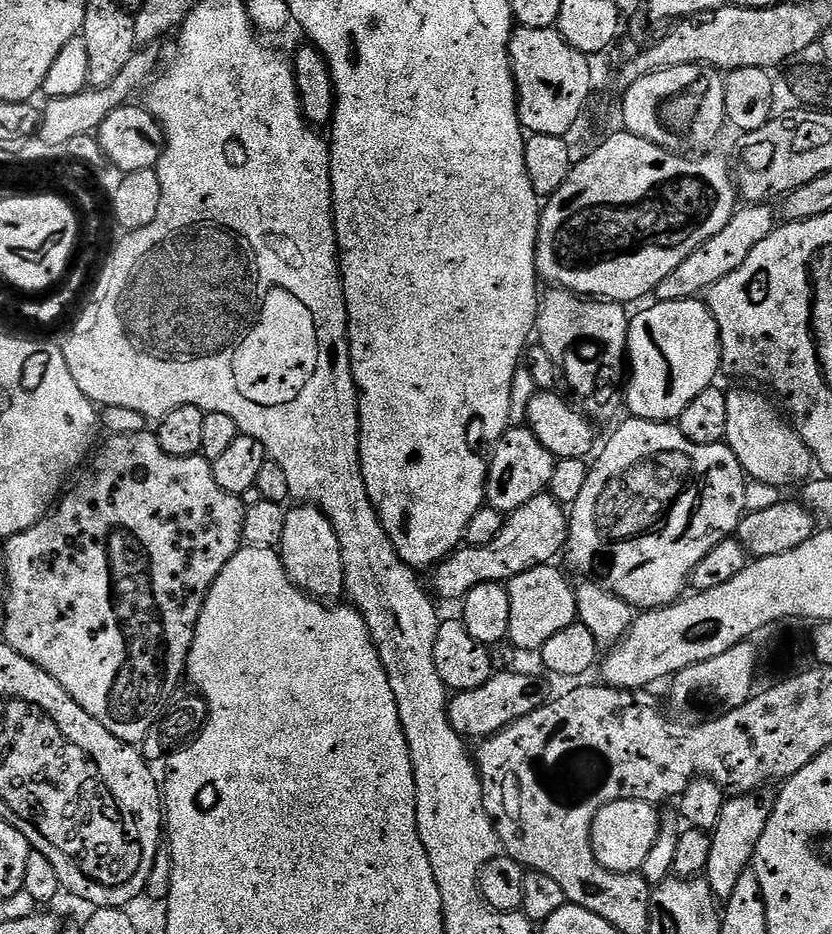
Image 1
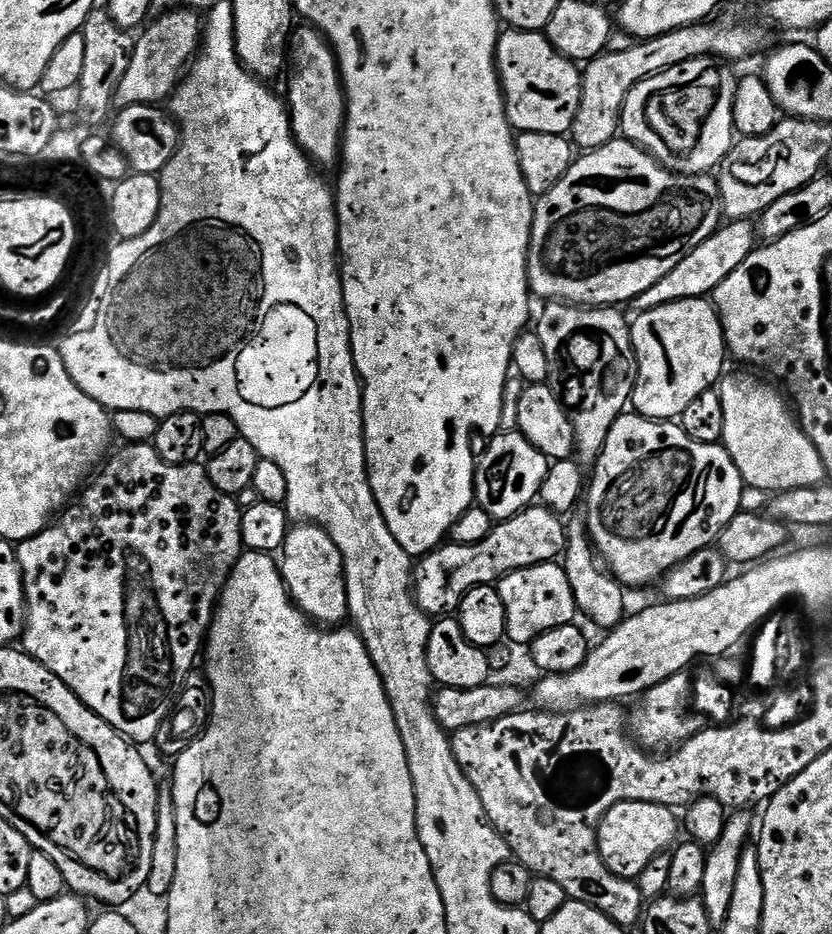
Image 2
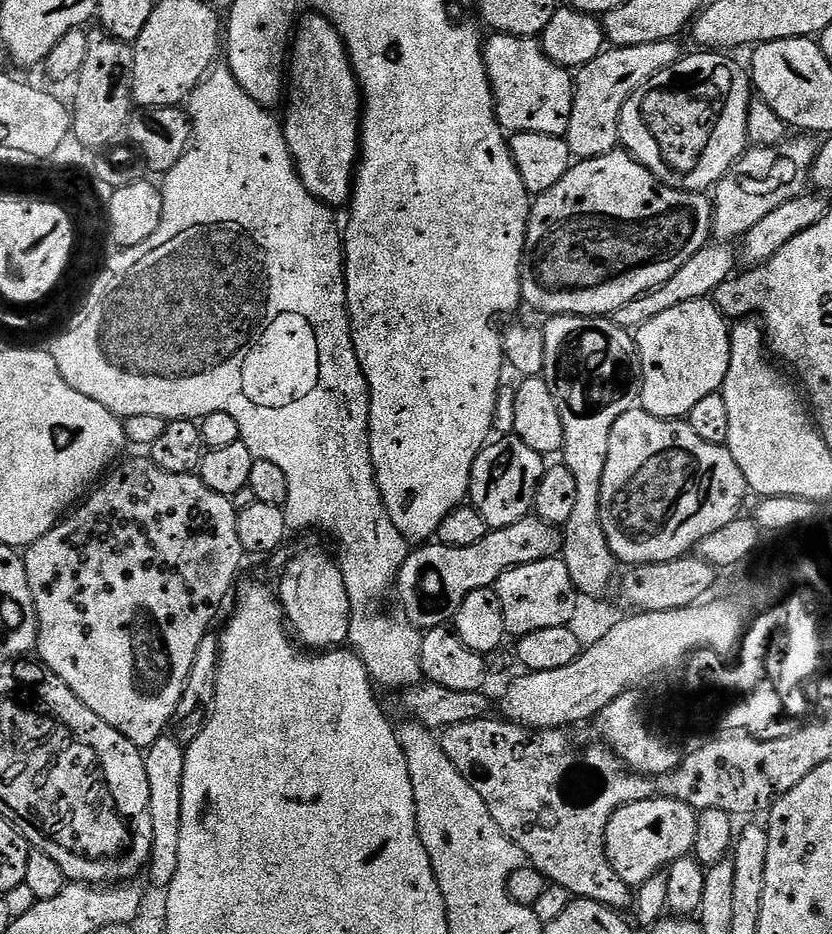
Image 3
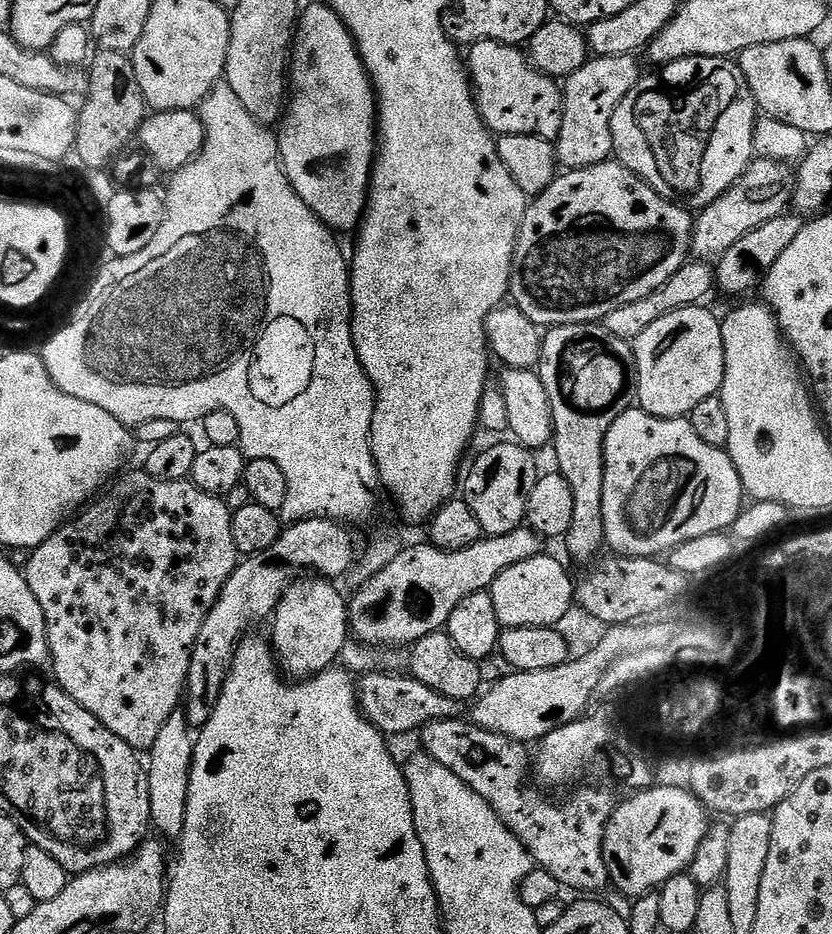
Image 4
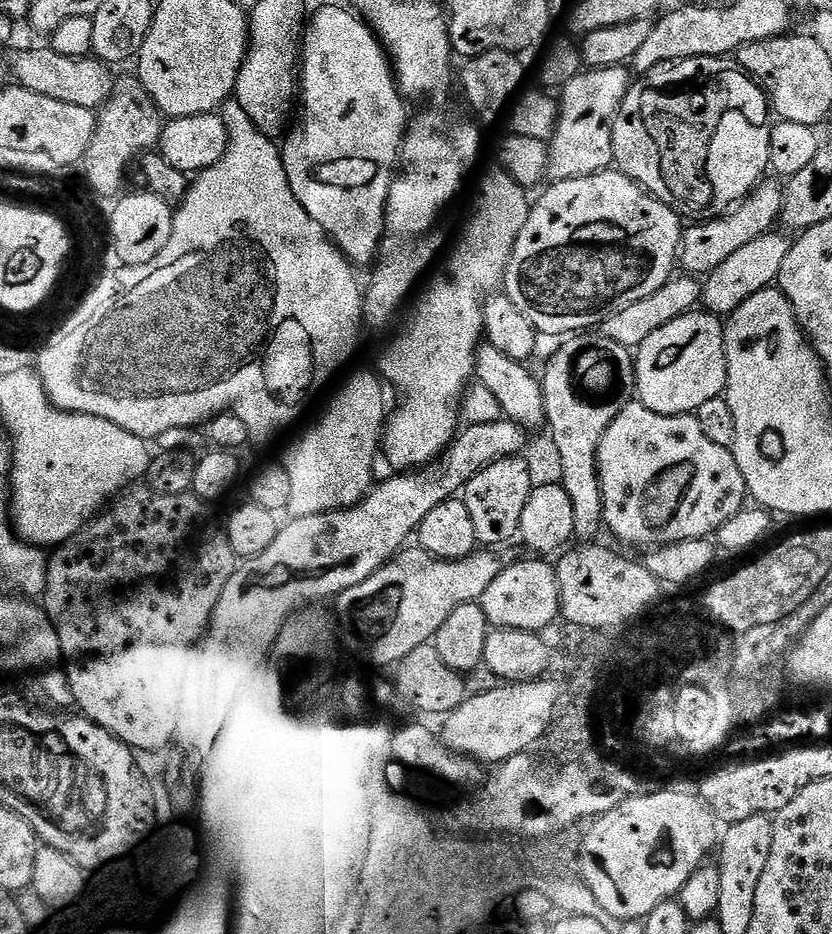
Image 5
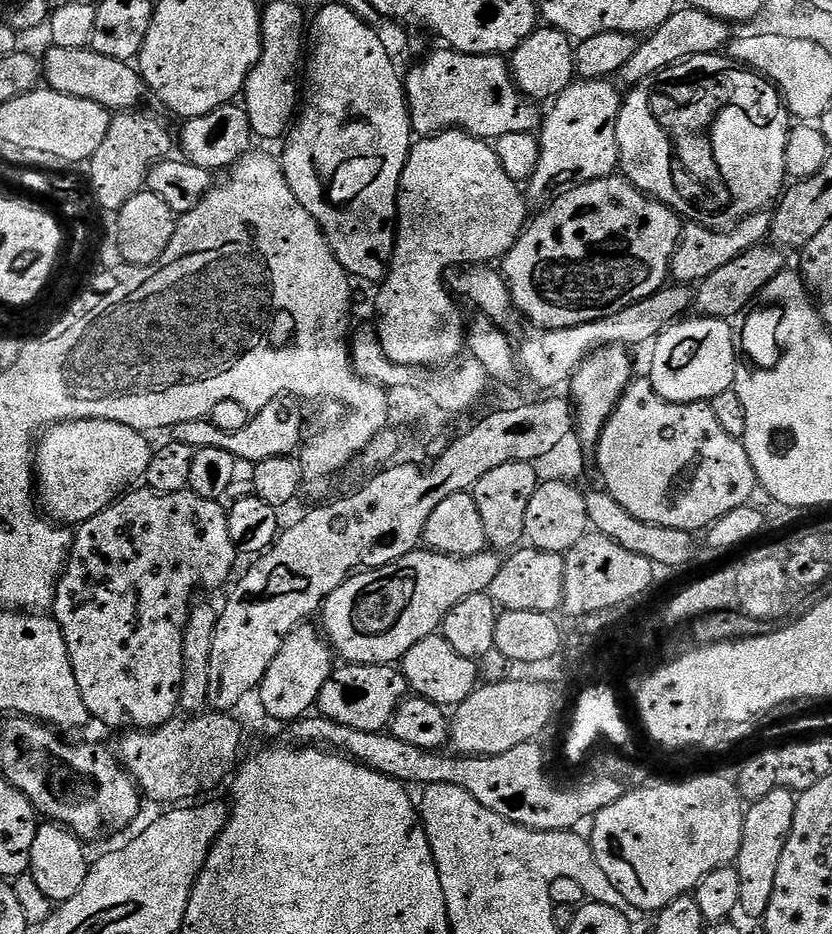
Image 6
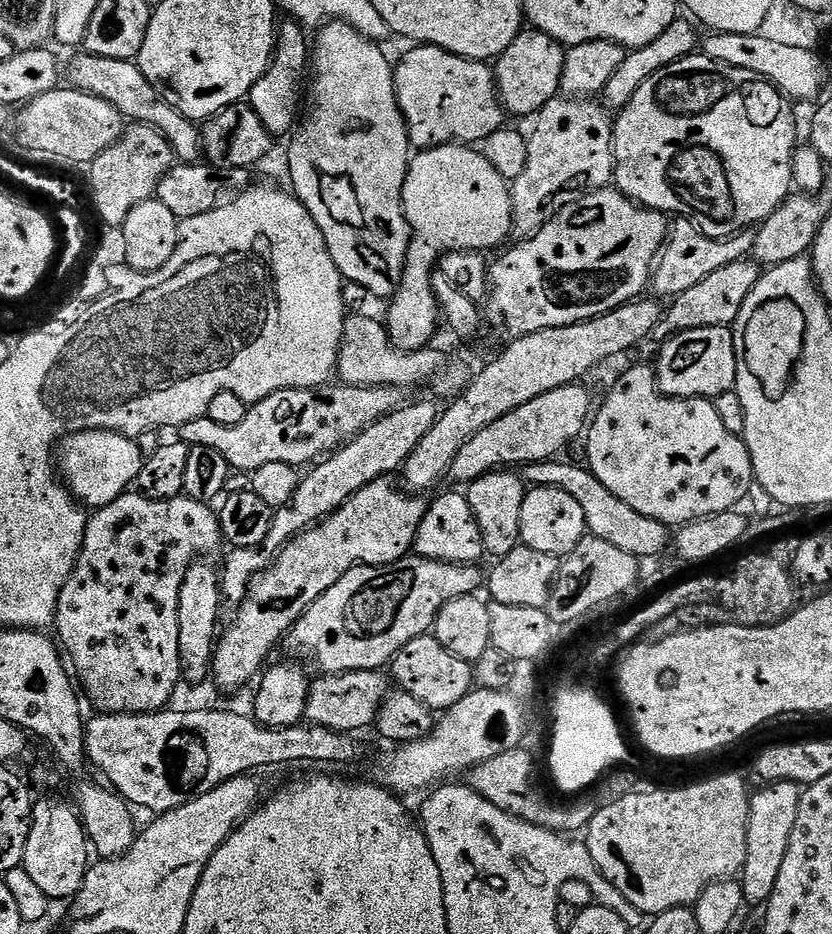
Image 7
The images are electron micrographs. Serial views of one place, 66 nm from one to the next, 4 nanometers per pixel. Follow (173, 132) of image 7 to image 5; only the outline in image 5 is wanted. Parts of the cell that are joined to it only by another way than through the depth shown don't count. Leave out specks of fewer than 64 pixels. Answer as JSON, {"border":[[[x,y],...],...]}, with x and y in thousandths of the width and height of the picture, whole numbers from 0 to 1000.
{"border":[[[61,49],[53,51],[29,51],[7,64],[13,80],[23,93],[41,96],[41,101],[55,101],[72,109],[84,109],[89,113],[99,113],[112,118],[130,106],[130,100],[137,89],[131,70],[117,64],[114,59],[84,61],[70,58]]]}

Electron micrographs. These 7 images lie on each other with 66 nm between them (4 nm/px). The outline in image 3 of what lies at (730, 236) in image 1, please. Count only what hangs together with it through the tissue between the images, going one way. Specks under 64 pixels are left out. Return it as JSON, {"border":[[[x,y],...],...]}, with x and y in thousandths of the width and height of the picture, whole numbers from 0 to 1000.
{"border":[[[875,259],[847,261],[844,268],[839,268],[839,272],[834,272],[834,276],[829,276],[829,281],[825,281],[825,285],[820,285],[820,289],[815,289],[815,293],[810,293],[810,298],[805,298],[796,306],[762,319],[762,323],[752,323],[752,328],[743,331],[738,335],[743,350],[763,353],[770,351],[776,345],[781,345],[781,340],[791,340],[791,336],[798,335],[799,332],[805,332],[810,328],[820,328],[820,323],[834,323],[855,318],[861,309],[868,307],[886,290],[885,274],[887,278],[887,270],[886,267],[883,270],[880,264],[881,262]]]}

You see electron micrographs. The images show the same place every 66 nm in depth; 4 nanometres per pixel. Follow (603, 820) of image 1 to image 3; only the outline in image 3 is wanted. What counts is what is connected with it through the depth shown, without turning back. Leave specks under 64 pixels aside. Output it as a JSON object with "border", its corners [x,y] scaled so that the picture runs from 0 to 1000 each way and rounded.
{"border":[[[792,850],[781,857],[768,857],[761,861],[754,861],[742,867],[733,876],[728,884],[728,919],[733,927],[738,927],[738,936],[748,940],[760,952],[766,952],[786,936],[799,933],[804,925],[815,919],[828,915],[837,907],[837,875],[838,866],[821,861],[819,857],[808,857],[804,852]]]}

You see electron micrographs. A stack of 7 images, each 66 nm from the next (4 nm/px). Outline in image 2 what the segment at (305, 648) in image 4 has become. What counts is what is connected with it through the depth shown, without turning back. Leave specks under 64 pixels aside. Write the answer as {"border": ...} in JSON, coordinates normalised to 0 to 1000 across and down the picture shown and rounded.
{"border":[[[364,559],[347,564],[346,575],[334,603],[341,626],[346,630],[351,643],[367,655],[371,664],[385,670],[409,670],[419,663],[411,593],[406,589],[406,585],[401,585],[401,576],[397,576],[397,572],[392,572],[389,565],[383,565],[380,561],[367,561]]]}

